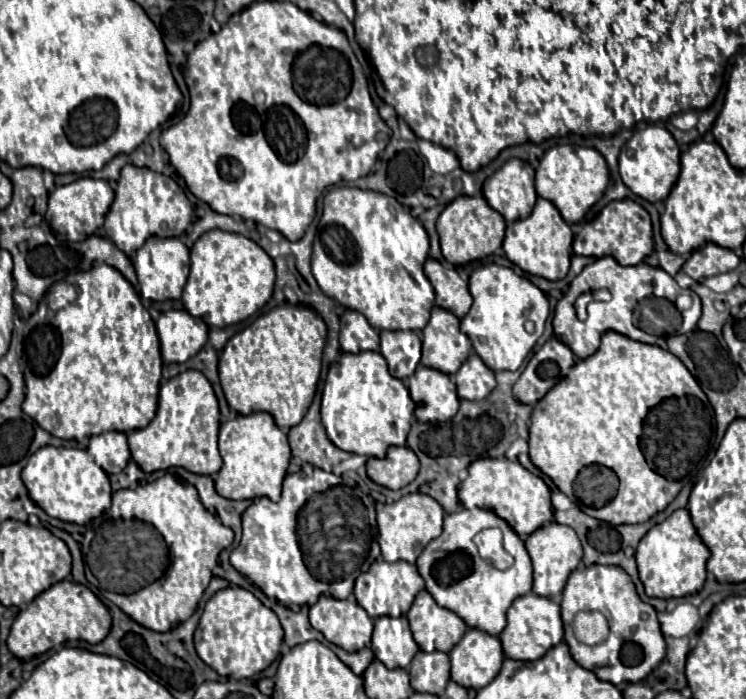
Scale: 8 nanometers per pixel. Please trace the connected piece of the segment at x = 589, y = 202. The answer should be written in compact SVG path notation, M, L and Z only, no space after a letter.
M553 146L545 152L537 166L535 190L541 198L555 204L567 224L583 220L585 212L603 196L609 180L609 170L605 158L587 146Z

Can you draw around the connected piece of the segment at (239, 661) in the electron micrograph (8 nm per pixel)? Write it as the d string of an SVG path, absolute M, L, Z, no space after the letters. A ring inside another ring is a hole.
M229 586L219 590L203 610L199 628L195 630L195 650L197 656L213 668L219 676L229 678L249 678L265 668L279 656L283 642L283 628L277 614L265 608L249 590L239 586Z

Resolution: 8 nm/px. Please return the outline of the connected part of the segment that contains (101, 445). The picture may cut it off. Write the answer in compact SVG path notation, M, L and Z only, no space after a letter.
M103 432L99 436L91 436L87 452L107 474L119 474L131 458L123 432Z

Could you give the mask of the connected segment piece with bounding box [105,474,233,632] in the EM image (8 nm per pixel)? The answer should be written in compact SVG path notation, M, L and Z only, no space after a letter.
M165 474L153 482L147 482L137 488L117 490L113 494L111 502L111 516L123 518L123 520L143 520L151 522L161 536L165 538L169 546L171 564L159 580L149 584L147 588L135 592L135 594L115 594L105 592L105 598L117 604L127 616L131 616L137 624L151 628L155 632L169 632L177 624L185 622L197 608L209 580L211 570L217 566L219 552L227 548L233 542L233 530L223 526L217 516L209 514L199 496L197 490L191 484L185 484L177 480L171 474Z

